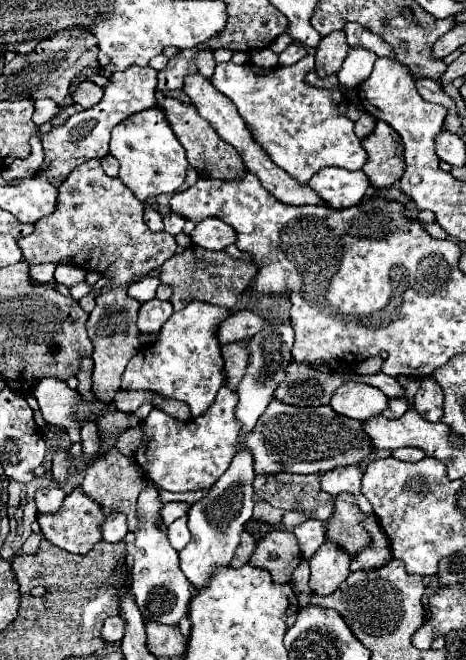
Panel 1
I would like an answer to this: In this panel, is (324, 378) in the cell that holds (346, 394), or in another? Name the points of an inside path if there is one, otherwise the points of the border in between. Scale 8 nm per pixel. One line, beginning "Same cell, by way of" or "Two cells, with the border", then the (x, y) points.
Two cells, with the border (330, 405), (334, 392), (345, 381), (347, 381), (348, 377)

